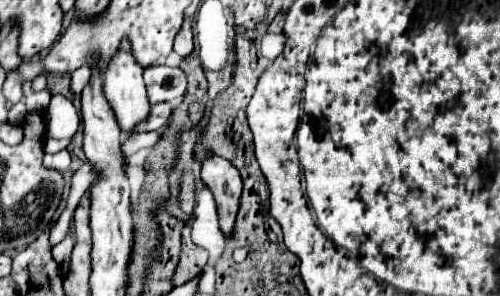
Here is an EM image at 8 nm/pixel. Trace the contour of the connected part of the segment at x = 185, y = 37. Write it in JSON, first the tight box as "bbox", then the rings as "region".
{"bbox":[174,18,194,58],"region":[[[184,18],[184,24],[182,24],[182,30],[180,34],[176,36],[174,40],[174,52],[180,56],[180,58],[186,58],[188,54],[192,54],[194,50],[194,40],[192,40],[192,18]]]}

